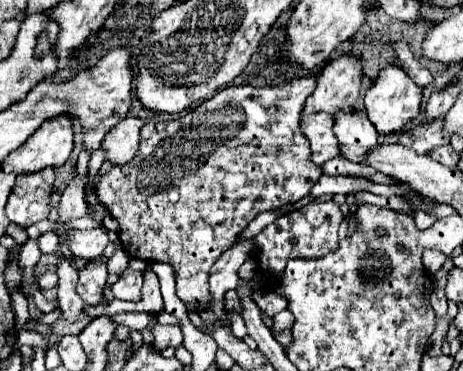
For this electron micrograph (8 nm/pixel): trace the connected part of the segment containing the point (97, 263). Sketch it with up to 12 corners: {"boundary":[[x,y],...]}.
{"boundary":[[105,256],[79,270],[77,292],[85,304],[103,302],[107,282]]}

